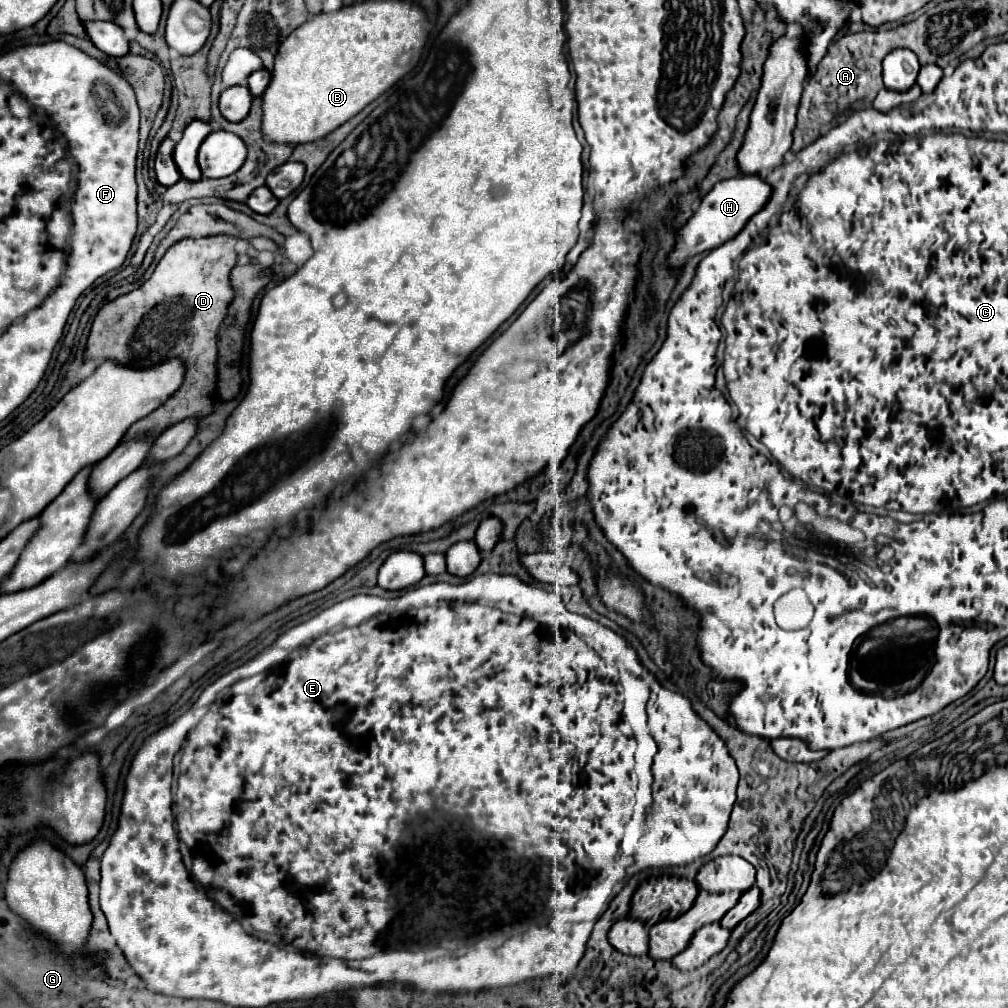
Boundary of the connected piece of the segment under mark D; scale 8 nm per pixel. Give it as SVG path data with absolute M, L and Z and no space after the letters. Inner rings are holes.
M234 236L186 238L176 242L158 262L150 280L140 288L114 300L116 310L94 318L86 342L86 360L112 360L126 368L152 368L168 358L182 358L186 372L182 386L144 420L134 422L122 442L138 436L154 438L166 428L190 418L204 418L214 412L216 390L216 332L226 316L232 300L228 282L230 270L236 266Z

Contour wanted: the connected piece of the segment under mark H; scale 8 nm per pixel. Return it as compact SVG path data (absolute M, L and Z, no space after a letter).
M734 176L728 180L720 180L714 184L714 188L702 198L698 210L692 214L692 218L686 222L686 226L678 232L674 250L666 258L668 268L680 268L688 258L694 254L712 250L726 240L734 238L742 226L754 216L770 198L770 186L762 182L758 176Z

